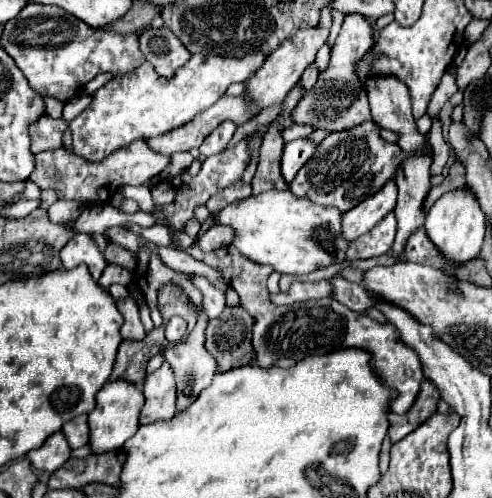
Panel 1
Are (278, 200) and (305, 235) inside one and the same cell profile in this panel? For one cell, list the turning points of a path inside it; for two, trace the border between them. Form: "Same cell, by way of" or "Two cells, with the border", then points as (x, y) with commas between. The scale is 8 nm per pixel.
Same cell, by way of (298, 234)

